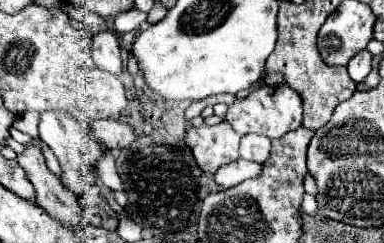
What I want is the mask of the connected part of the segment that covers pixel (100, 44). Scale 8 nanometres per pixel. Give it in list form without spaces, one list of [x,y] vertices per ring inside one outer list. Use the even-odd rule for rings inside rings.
[[[101,30],[99,34],[93,36],[92,57],[95,64],[101,70],[121,74],[123,62],[121,62],[121,48],[119,48],[119,38],[111,30]]]

